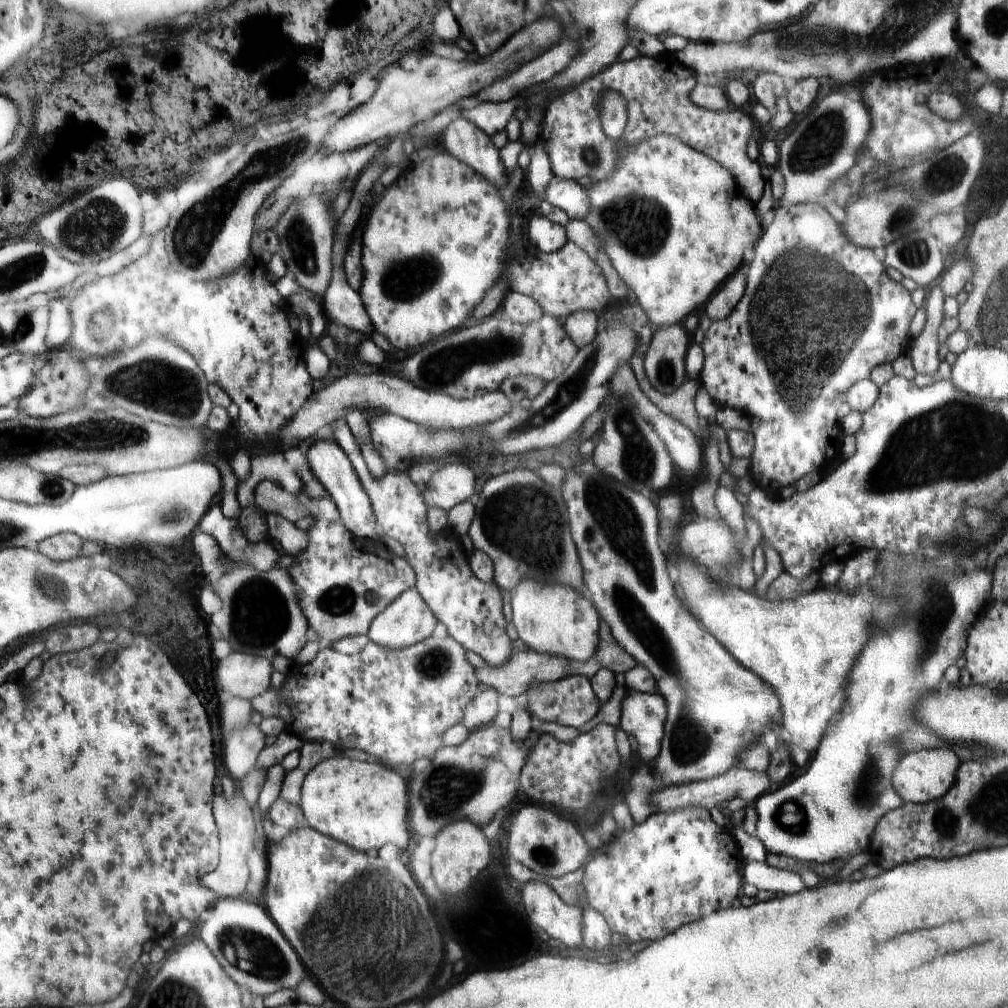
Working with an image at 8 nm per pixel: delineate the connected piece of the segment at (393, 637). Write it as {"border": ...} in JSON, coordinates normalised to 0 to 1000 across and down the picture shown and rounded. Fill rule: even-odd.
{"border":[[[411,582],[410,584],[402,585],[393,596],[383,601],[381,605],[377,606],[377,609],[371,612],[364,630],[367,636],[377,641],[399,645],[400,643],[414,640],[425,632],[429,632],[429,627],[434,618],[434,611],[427,605],[422,594],[418,592],[417,586]]]}

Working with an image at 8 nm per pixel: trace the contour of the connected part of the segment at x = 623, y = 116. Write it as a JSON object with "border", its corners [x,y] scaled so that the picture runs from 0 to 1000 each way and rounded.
{"border":[[[601,89],[599,95],[595,95],[595,102],[597,102],[595,109],[596,128],[607,141],[617,139],[623,119],[621,99],[613,91]]]}

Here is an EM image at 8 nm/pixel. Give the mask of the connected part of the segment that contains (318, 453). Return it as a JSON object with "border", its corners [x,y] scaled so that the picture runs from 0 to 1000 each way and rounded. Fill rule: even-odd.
{"border":[[[312,437],[312,438],[306,438],[305,444],[301,445],[304,450],[304,456],[306,456],[306,462],[311,470],[315,474],[316,478],[323,484],[328,495],[333,499],[335,508],[337,508],[337,514],[341,522],[350,528],[357,534],[365,534],[376,536],[376,530],[373,530],[373,518],[371,516],[371,510],[369,510],[369,500],[359,479],[355,476],[347,456],[343,449],[332,438],[327,437]]]}

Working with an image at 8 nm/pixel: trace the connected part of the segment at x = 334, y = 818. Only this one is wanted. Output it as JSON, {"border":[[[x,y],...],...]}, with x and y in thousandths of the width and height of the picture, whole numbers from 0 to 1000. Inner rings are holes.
{"border":[[[339,749],[317,754],[304,768],[299,782],[297,800],[308,820],[351,843],[365,846],[369,841],[375,843],[385,835],[395,841],[403,841],[405,837],[403,810],[405,810],[406,800],[403,798],[403,778],[388,760],[383,759],[379,762],[377,758],[371,758],[371,756],[365,758],[363,755],[351,754]]]}

